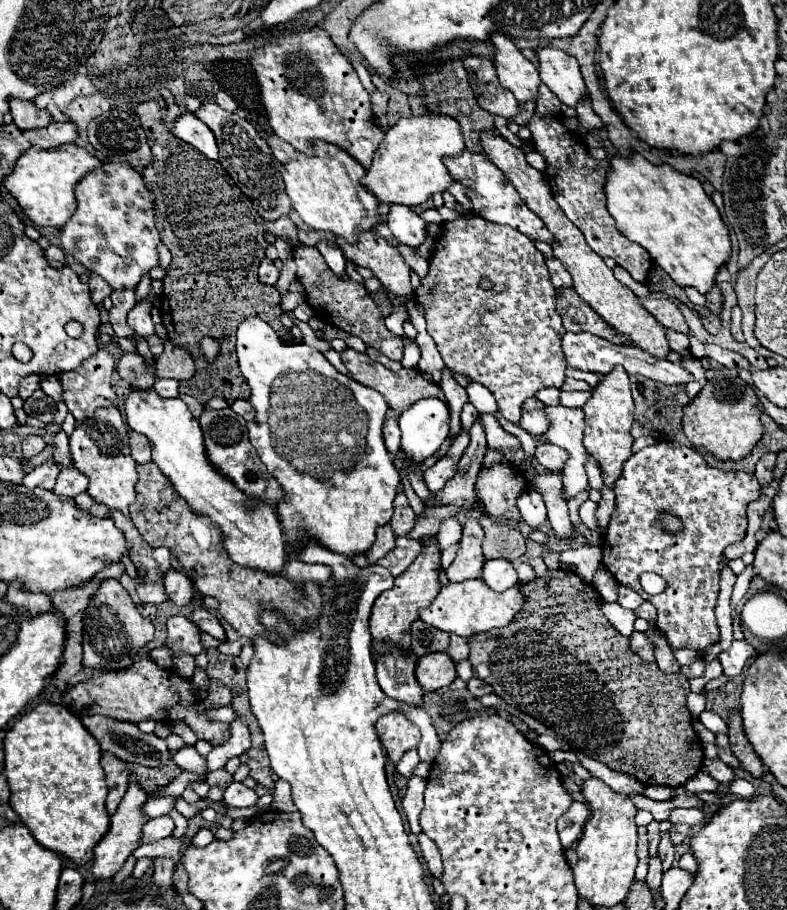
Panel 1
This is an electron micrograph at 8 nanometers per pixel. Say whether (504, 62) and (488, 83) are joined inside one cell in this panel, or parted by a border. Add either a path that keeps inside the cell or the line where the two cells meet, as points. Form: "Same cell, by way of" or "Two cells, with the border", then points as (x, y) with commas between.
Two cells, with the border (493, 60), (500, 85), (502, 85), (502, 87), (505, 87), (506, 89), (509, 89), (519, 102)

